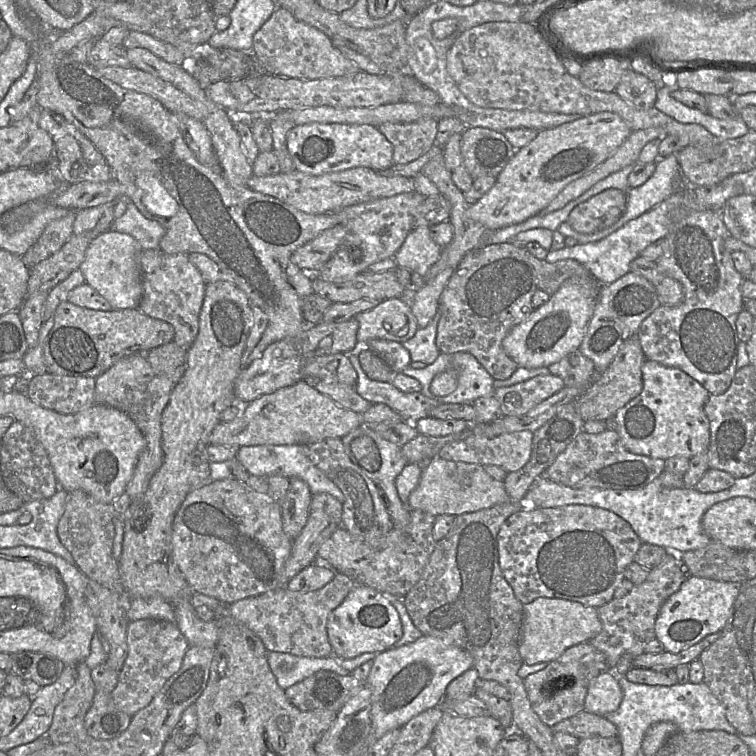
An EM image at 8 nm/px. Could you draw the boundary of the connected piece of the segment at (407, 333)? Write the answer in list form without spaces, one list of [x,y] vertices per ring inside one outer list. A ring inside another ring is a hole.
[[[408,296],[379,301],[374,308],[354,317],[359,323],[357,341],[360,347],[372,339],[403,343],[415,335],[419,326],[405,298]]]

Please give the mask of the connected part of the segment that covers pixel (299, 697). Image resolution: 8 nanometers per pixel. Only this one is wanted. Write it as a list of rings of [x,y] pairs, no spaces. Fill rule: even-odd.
[[[328,670],[318,671],[285,689],[288,700],[302,711],[332,710],[338,712],[362,687],[363,682],[350,675],[339,675]]]

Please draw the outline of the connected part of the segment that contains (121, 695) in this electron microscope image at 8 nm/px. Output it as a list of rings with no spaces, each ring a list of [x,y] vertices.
[[[155,619],[129,621],[127,645],[127,657],[110,694],[118,710],[133,716],[146,707],[166,681],[180,669],[190,645],[176,623]]]

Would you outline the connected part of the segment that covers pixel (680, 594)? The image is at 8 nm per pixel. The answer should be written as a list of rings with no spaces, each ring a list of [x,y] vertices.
[[[690,576],[662,605],[655,622],[655,637],[667,652],[678,653],[724,628],[743,584]]]

